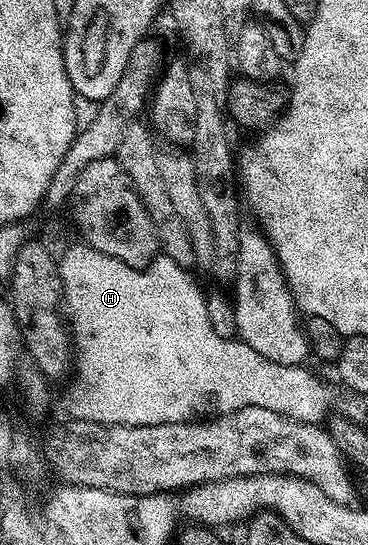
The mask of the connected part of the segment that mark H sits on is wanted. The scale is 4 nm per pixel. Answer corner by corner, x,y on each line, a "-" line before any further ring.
84,241
74,242
67,253
59,260
61,269
61,294
63,307
67,312
68,322
71,324
73,346
75,348
75,366
71,371
73,385
69,389
69,411
74,420
86,419
92,423
112,423
124,427
146,427
147,425
159,425
160,423
187,423
198,418
200,411
213,411
209,413
224,413
238,411
243,408
271,409
271,413
279,413
283,417
291,417
295,421
304,423
324,424
334,410
333,391
317,375
308,371
308,366
302,365
275,365
262,357
251,345
242,343
240,338
224,339
219,337
212,329
211,319
208,316
206,304
206,292
201,292
201,287
189,276
186,268
175,265
171,257
158,254
151,263
140,267
132,267
118,259
107,257
107,253
99,253
99,249
89,246

